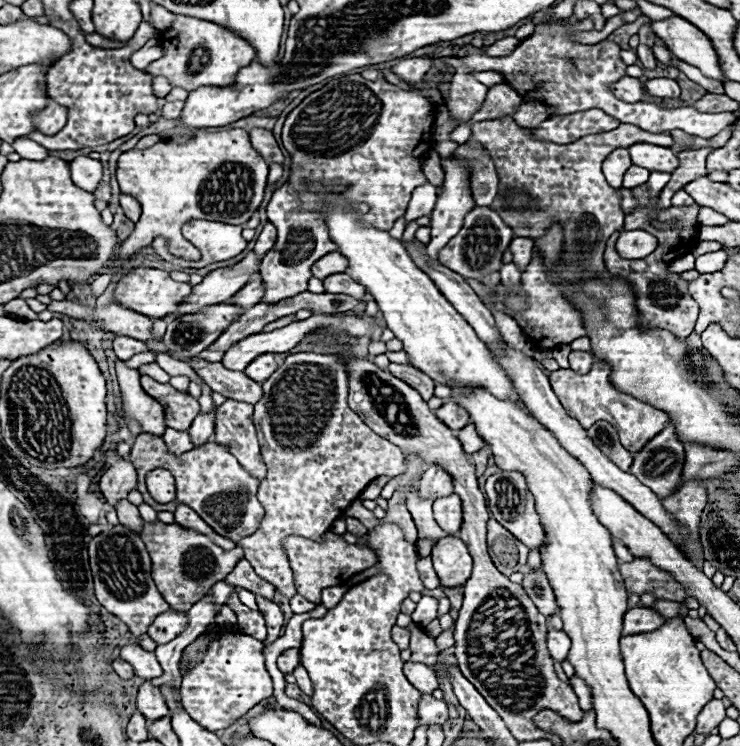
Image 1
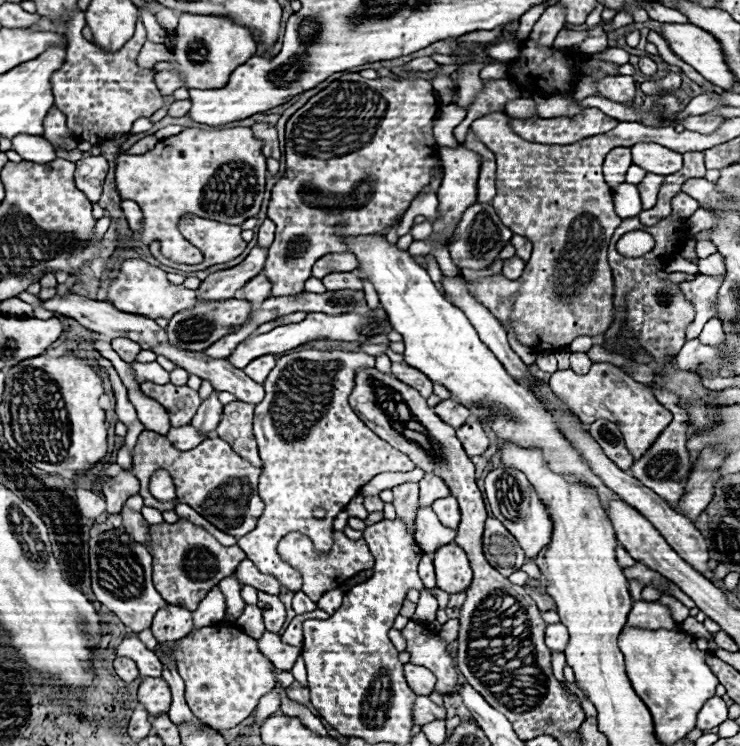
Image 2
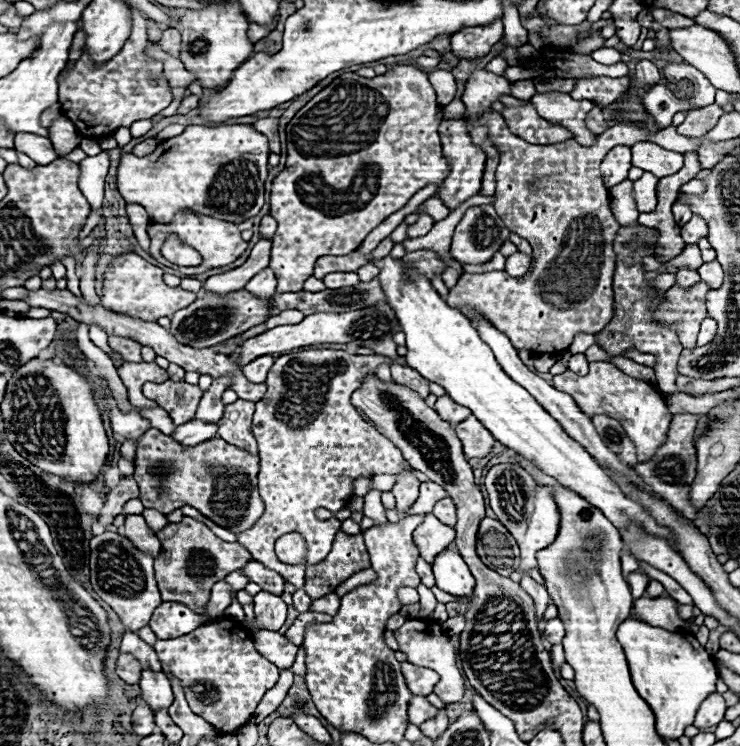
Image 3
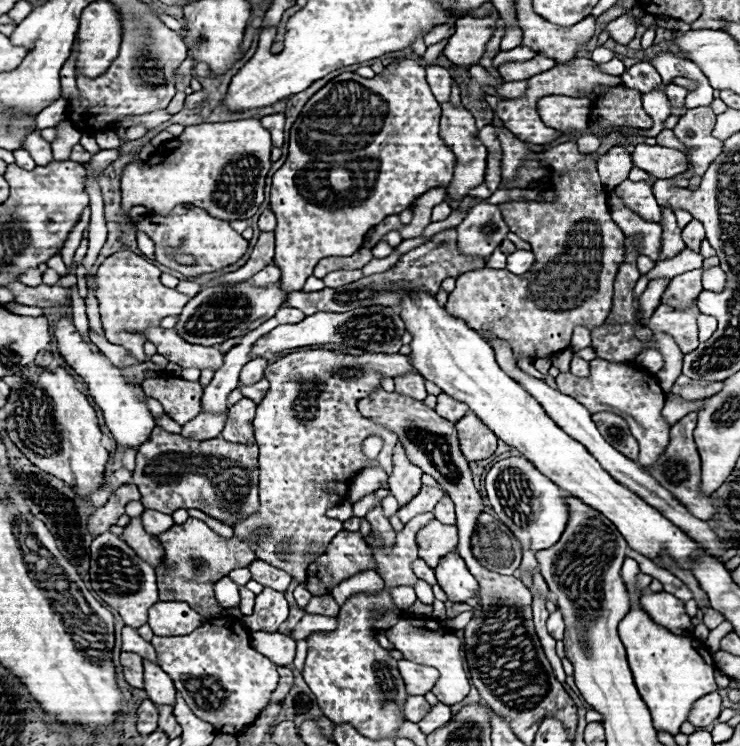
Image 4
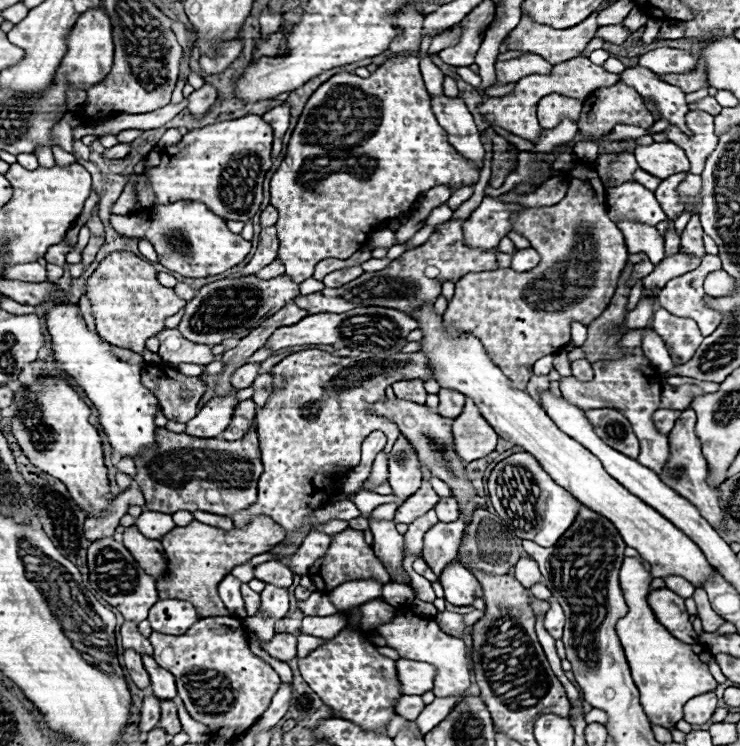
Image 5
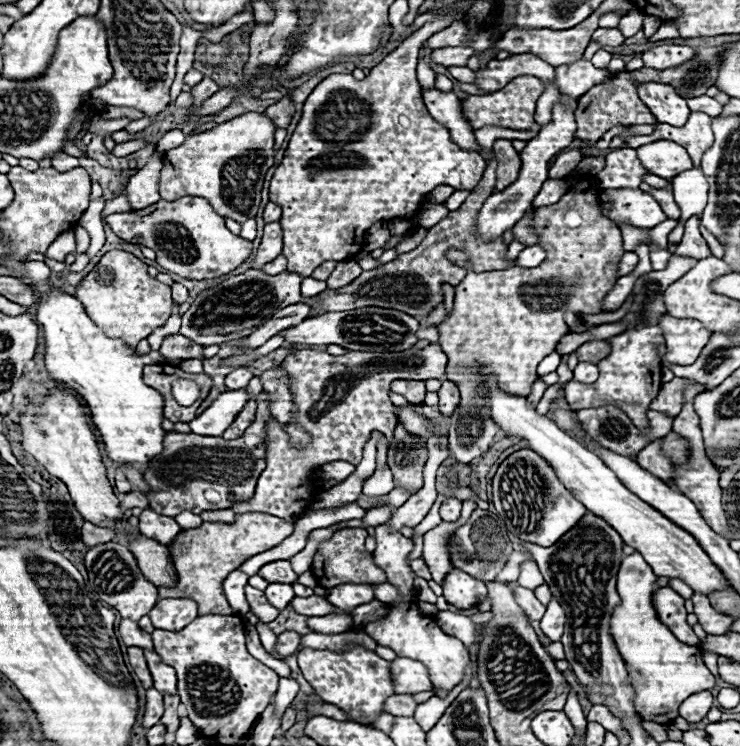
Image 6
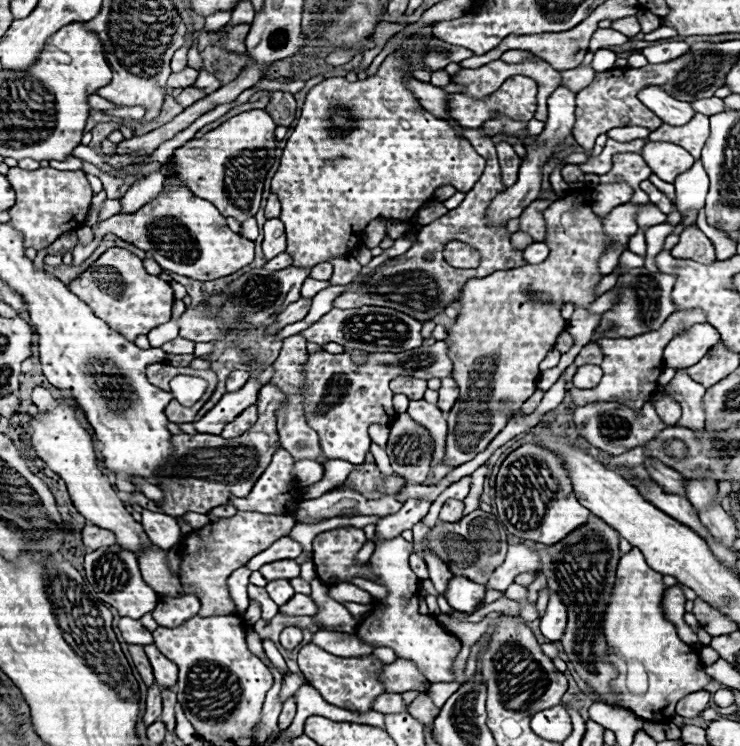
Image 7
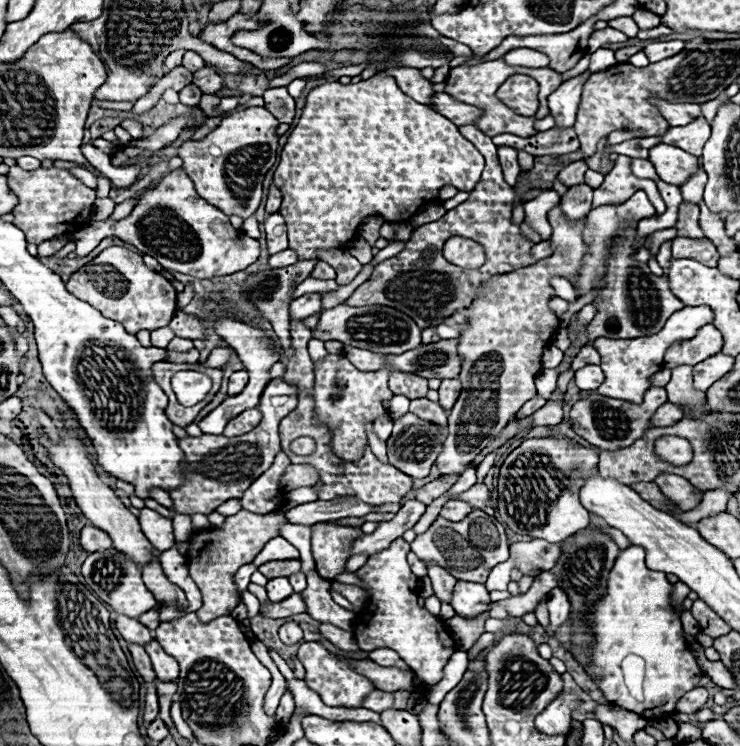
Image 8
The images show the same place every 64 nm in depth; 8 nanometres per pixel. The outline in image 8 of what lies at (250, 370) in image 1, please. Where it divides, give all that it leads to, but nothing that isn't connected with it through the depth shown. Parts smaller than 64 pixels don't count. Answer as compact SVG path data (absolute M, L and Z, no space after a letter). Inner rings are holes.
M238 370L230 376L230 382L228 382L228 396L234 396L234 394L240 394L240 390L244 390L244 386L248 384L248 372L246 370Z

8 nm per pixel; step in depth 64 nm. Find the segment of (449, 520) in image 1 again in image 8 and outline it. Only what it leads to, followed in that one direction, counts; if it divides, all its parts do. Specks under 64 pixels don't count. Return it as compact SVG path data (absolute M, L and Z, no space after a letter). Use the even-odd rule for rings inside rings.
M448 500L444 506L442 506L442 512L440 516L452 520L452 522L460 522L464 520L468 514L472 512L472 506L462 502L462 500Z

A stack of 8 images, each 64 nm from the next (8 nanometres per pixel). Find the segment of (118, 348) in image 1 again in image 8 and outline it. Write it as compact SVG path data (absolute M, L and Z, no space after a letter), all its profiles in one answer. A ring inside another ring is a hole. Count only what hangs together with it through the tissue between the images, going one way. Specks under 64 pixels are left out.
M124 246L104 248L94 260L84 264L70 276L70 280L66 282L66 290L74 294L76 298L88 302L96 310L100 310L106 318L120 322L128 330L128 334L136 334L140 330L158 330L166 326L176 312L174 286L162 274L150 270L142 262L140 254ZM94 266L100 266L106 270L96 270Z

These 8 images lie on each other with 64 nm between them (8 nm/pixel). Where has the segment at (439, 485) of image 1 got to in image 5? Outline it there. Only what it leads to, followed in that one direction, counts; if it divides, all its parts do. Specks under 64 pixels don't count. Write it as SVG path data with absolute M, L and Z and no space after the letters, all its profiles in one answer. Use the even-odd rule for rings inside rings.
M423 480L422 488L416 494L412 494L402 506L398 506L394 522L396 524L410 524L416 518L424 516L428 510L432 510L438 500L440 500L440 496L436 494L434 488L427 481Z

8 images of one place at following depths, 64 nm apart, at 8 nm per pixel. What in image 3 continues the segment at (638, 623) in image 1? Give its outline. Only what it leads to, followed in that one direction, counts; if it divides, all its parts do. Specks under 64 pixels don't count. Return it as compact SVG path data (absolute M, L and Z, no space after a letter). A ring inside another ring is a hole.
M642 596L634 602L634 616L670 630L670 632L684 632L686 630L686 620L680 618L678 614L678 602L670 596L658 596L658 598L650 598L650 596Z

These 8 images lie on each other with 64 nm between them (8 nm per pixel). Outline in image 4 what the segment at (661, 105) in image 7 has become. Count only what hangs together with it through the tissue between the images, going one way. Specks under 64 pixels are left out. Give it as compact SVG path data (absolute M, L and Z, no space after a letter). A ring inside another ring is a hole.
M640 62L632 68L628 68L620 78L622 78L624 86L628 86L632 90L638 90L642 94L648 94L648 92L664 86L662 78L656 74L656 70L648 62ZM673 85L673 86L664 86L664 92L666 92L666 98L668 98L668 102L672 104L672 114L674 116L682 116L684 114L684 98L686 98L686 90L681 86Z

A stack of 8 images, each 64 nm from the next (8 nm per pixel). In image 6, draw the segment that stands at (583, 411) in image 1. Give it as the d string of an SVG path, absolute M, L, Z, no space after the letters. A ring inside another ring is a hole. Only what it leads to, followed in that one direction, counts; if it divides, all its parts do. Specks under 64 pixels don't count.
M660 326L628 330L614 338L606 340L610 344L610 354L600 360L600 378L594 384L580 384L573 379L564 385L564 398L572 410L580 408L596 408L596 406L620 406L632 422L644 430L646 410L650 402L656 398L662 386L662 362L658 358L658 344L664 344L664 332ZM660 440L650 442L642 452L638 452L638 464L648 470L650 474L654 474L656 478L664 480L666 484L672 486L674 482L674 466L672 462L660 454Z

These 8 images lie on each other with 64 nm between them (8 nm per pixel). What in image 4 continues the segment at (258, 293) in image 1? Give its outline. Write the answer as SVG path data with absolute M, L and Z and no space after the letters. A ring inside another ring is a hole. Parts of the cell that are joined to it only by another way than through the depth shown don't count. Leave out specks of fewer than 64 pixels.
M272 264L272 266L266 266L264 270L260 270L254 278L252 278L252 282L254 284L258 284L258 286L268 286L268 284L272 284L272 282L280 282L280 268L276 266L276 264Z

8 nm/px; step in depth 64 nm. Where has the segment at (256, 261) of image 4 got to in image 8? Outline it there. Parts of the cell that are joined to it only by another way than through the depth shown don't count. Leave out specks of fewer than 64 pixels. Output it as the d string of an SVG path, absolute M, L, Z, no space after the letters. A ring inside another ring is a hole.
M280 212L268 214L264 220L264 228L266 228L266 240L268 240L270 254L276 254L288 248L288 238L286 238L288 226L286 226L286 220L280 216Z

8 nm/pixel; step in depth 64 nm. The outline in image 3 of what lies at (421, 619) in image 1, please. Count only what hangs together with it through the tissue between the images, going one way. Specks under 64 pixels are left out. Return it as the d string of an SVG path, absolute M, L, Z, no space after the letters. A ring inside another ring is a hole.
M420 584L416 590L418 590L418 596L420 596L420 606L422 606L422 610L420 610L420 618L424 618L424 620L432 620L432 612L434 612L434 606L436 606L436 598L434 598L434 594L432 594L430 588L424 586L424 584Z

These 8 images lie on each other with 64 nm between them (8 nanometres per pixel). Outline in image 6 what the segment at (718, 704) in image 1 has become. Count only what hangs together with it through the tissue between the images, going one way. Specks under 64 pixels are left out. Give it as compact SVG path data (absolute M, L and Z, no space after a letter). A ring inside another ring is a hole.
M710 692L692 694L680 704L680 716L686 718L688 722L700 722L702 718L706 718L712 704L714 704L714 696Z

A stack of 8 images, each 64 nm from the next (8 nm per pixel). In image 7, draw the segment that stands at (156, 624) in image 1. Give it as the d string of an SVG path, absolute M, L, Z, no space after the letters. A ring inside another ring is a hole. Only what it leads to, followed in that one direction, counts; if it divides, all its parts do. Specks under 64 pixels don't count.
M186 594L184 598L164 598L158 602L156 610L152 612L158 626L180 626L184 618L198 614L200 600L196 594Z

